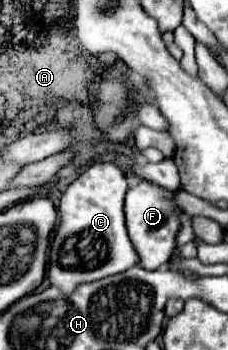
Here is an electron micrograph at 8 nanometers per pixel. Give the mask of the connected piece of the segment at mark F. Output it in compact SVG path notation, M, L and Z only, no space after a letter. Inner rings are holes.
M140 181L136 187L128 189L126 193L126 203L124 203L124 213L126 213L126 229L132 245L136 247L136 253L140 255L140 267L148 271L156 271L168 263L172 251L174 251L174 237L180 229L180 213L178 207L172 201L174 193Z

